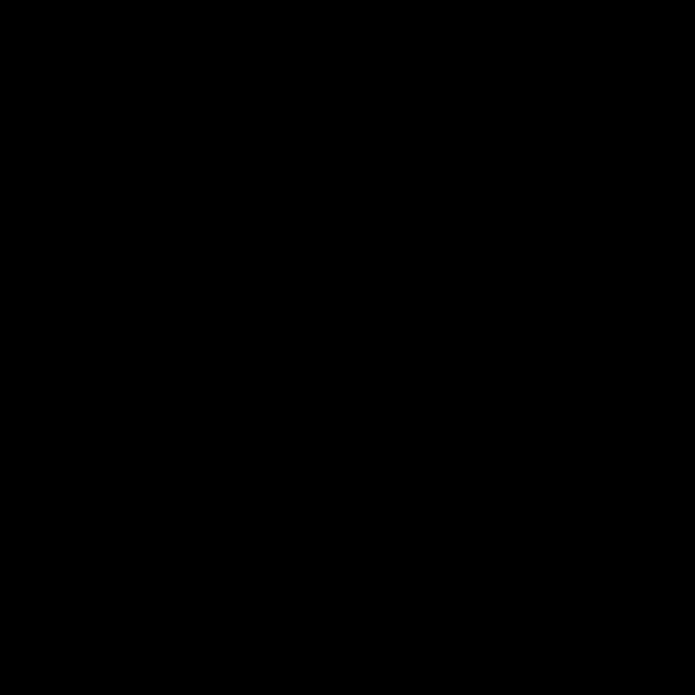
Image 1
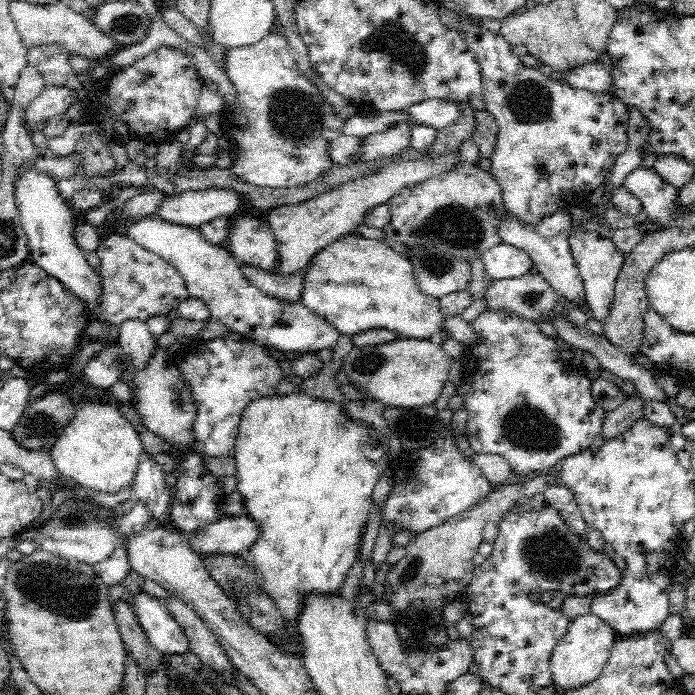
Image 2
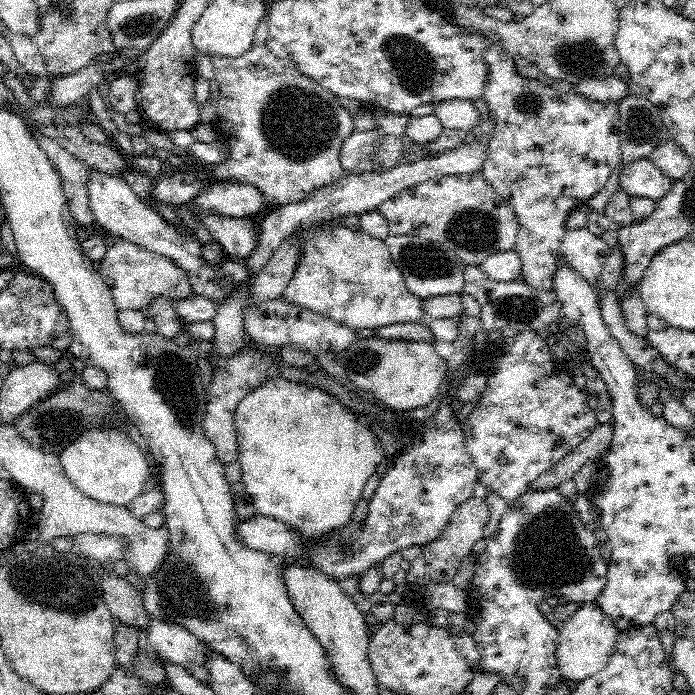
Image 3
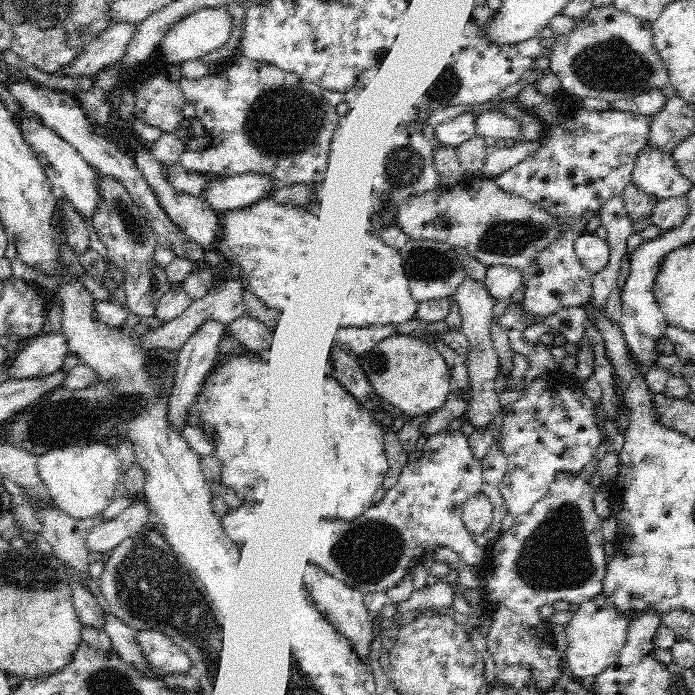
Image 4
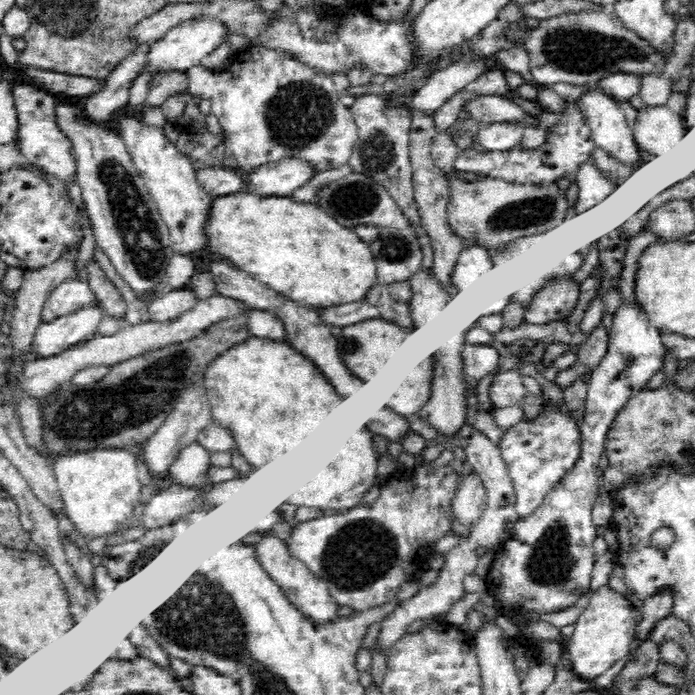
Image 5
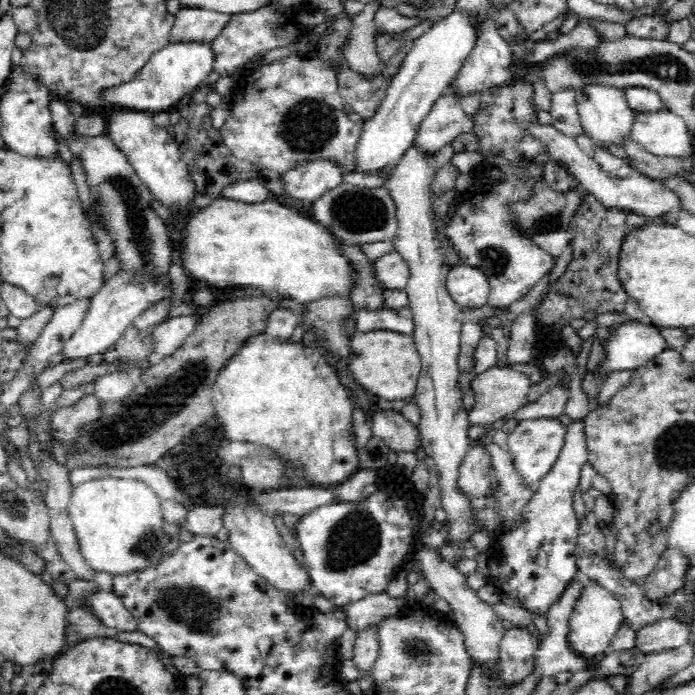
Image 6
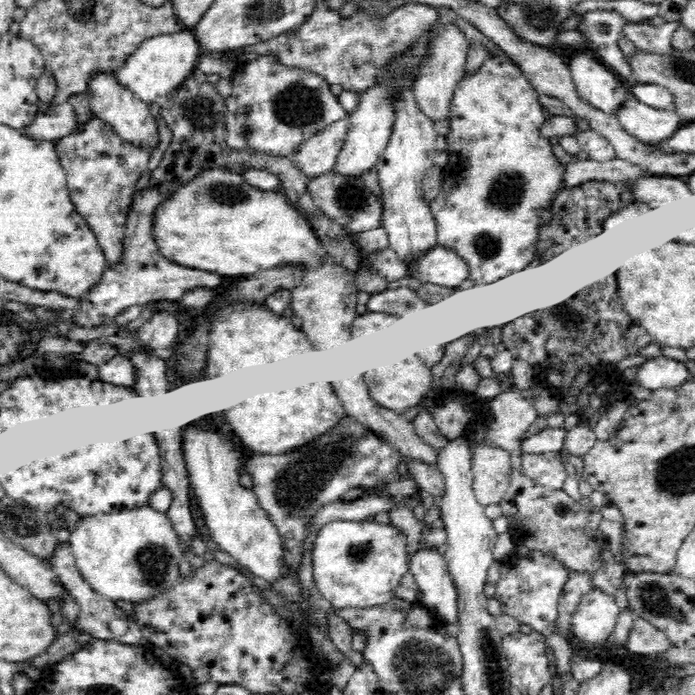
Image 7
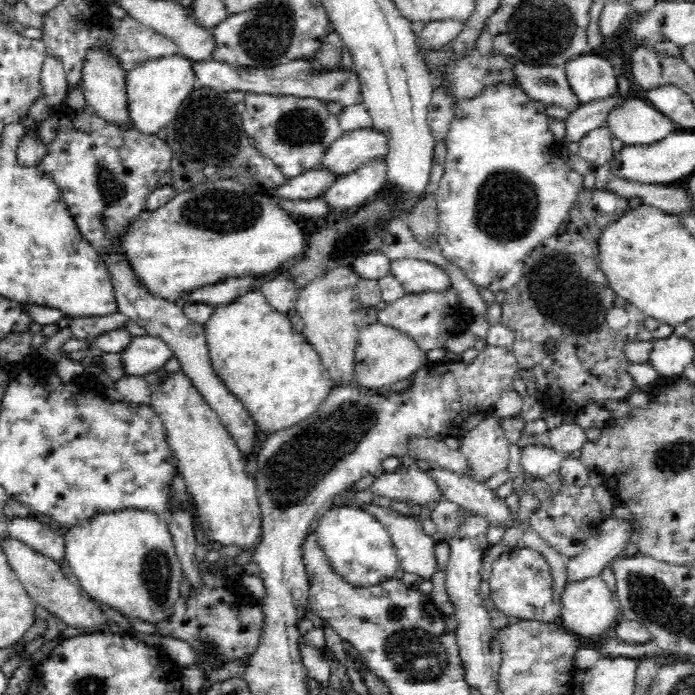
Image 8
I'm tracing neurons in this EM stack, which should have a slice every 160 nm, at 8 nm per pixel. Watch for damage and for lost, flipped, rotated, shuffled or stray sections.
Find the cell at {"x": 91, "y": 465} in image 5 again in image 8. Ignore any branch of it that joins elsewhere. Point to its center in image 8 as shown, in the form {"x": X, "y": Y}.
{"x": 126, "y": 559}

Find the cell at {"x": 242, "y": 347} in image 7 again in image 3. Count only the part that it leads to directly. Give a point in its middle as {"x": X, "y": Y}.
{"x": 305, "y": 459}

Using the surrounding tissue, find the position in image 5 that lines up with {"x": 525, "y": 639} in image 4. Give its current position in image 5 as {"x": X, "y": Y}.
{"x": 528, "y": 649}

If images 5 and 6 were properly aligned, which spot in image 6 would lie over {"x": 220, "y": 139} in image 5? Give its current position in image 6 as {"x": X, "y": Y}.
{"x": 228, "y": 149}

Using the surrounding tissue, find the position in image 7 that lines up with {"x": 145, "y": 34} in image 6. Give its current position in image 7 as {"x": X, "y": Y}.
{"x": 139, "y": 17}

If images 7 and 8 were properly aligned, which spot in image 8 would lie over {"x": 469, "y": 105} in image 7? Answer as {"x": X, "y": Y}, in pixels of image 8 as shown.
{"x": 475, "y": 122}

